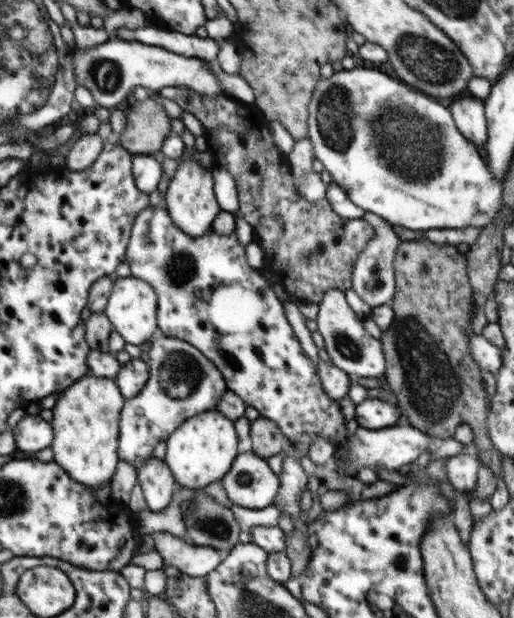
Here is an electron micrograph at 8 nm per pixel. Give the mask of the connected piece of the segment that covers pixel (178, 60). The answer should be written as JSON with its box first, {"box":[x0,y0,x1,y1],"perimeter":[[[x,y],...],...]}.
{"box":[72,37,230,110],"perimeter":[[[113,37],[104,44],[98,44],[88,50],[74,48],[72,57],[77,84],[90,91],[98,106],[111,110],[123,103],[124,99],[130,99],[133,89],[138,87],[158,92],[166,86],[174,86],[195,90],[202,96],[230,96],[220,87],[220,81],[216,79],[214,71],[204,59],[188,58],[158,46],[126,42]]]}

